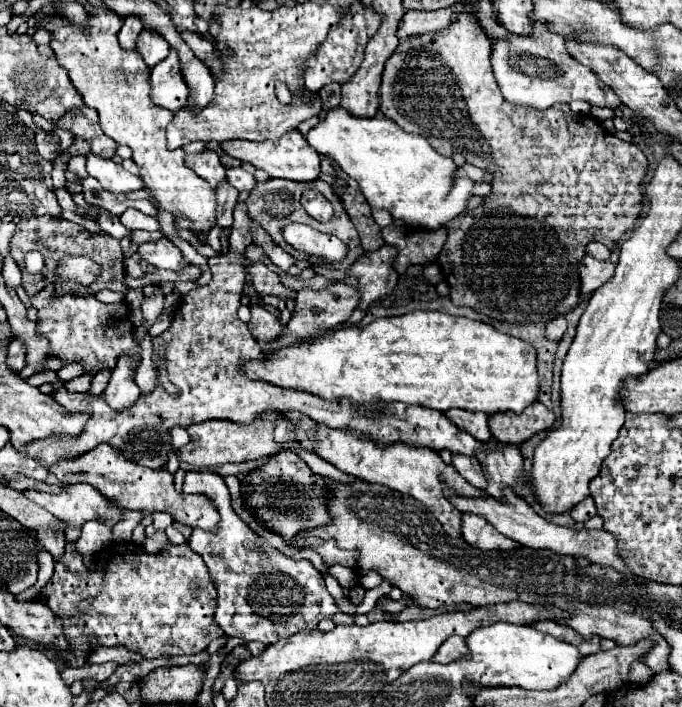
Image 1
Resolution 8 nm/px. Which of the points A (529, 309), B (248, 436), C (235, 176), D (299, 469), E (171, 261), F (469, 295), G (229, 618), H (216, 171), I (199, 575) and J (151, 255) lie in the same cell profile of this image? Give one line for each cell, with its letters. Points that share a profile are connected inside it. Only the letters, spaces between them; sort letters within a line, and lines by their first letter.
A F
B
C
D
E J
G
H
I

